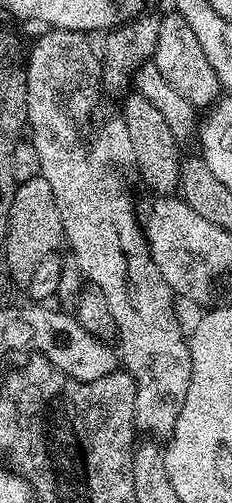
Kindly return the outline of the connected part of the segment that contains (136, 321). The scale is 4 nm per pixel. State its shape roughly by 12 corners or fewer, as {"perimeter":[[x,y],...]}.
{"perimeter":[[81,31],[27,55],[27,127],[63,238],[105,293],[135,425],[170,436],[191,384],[176,296],[95,123]]}

